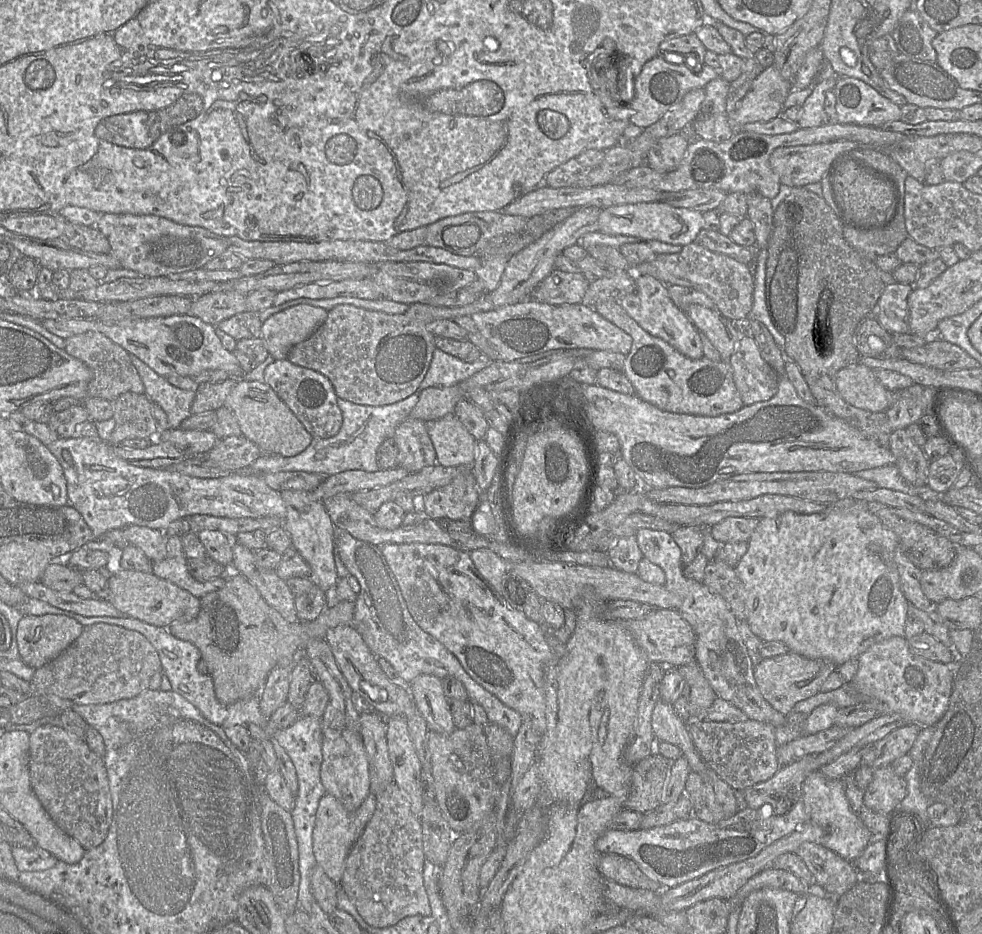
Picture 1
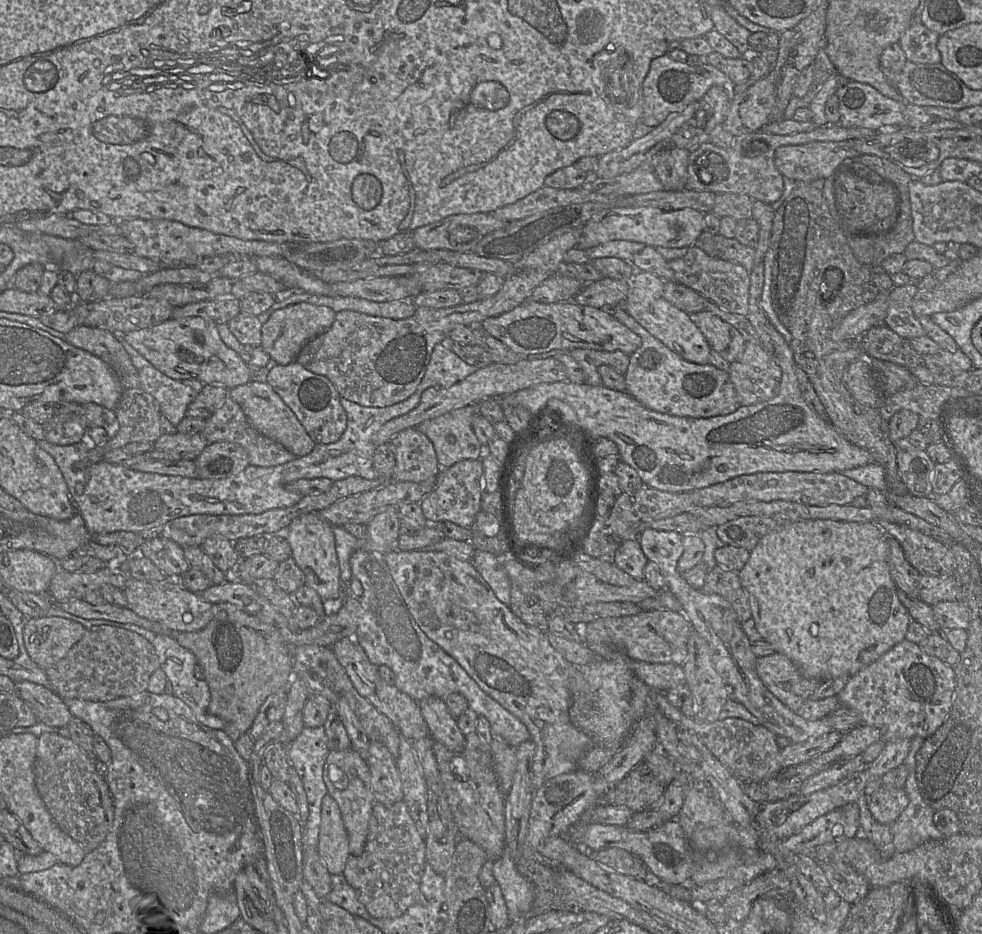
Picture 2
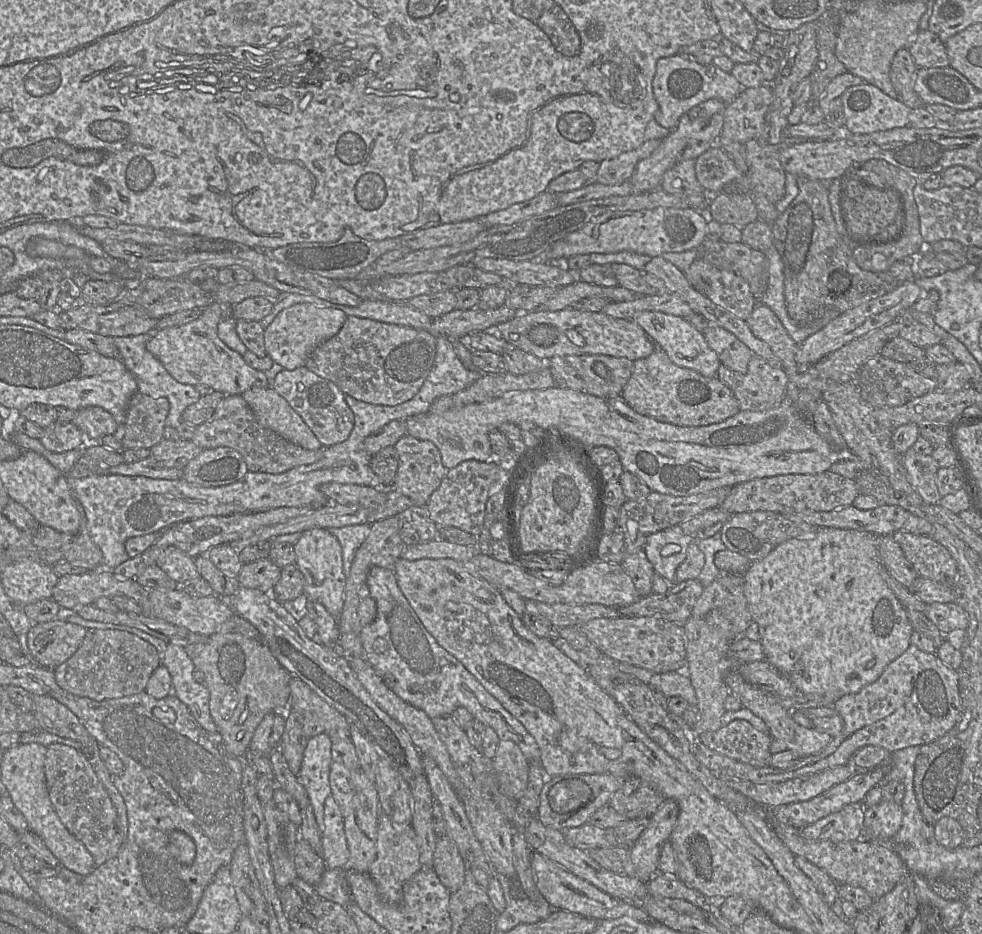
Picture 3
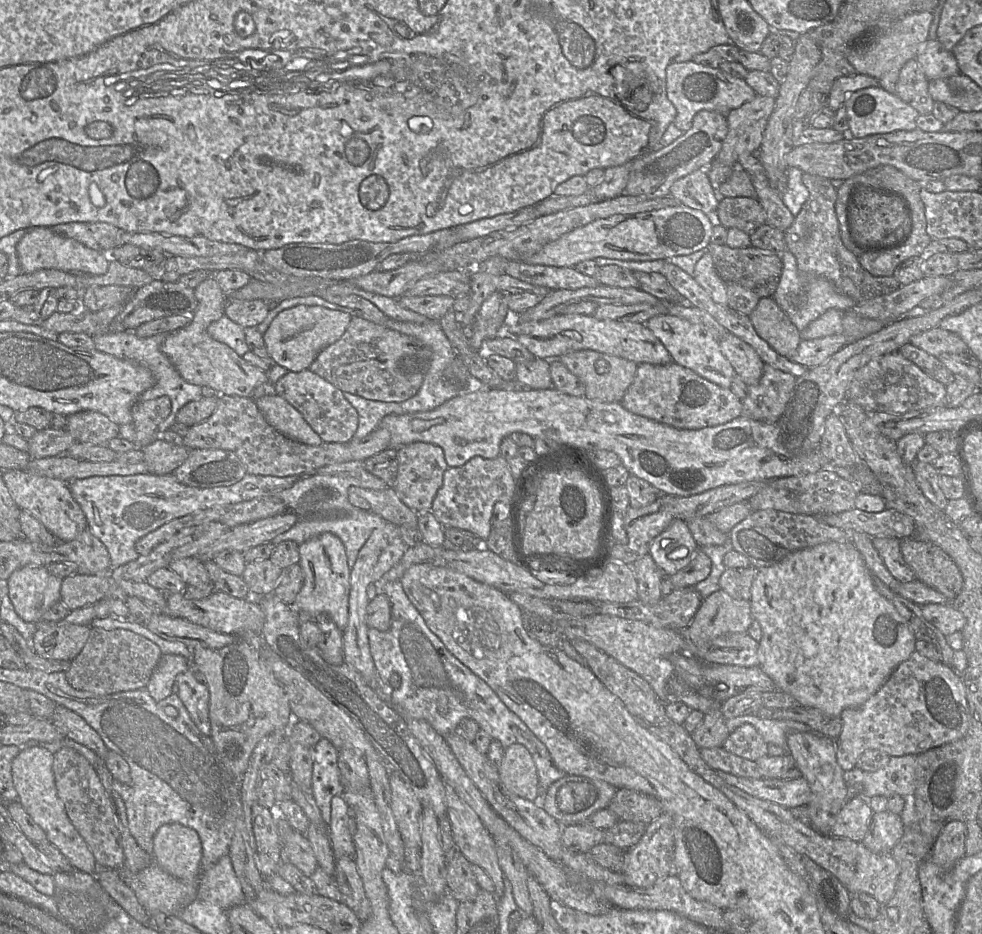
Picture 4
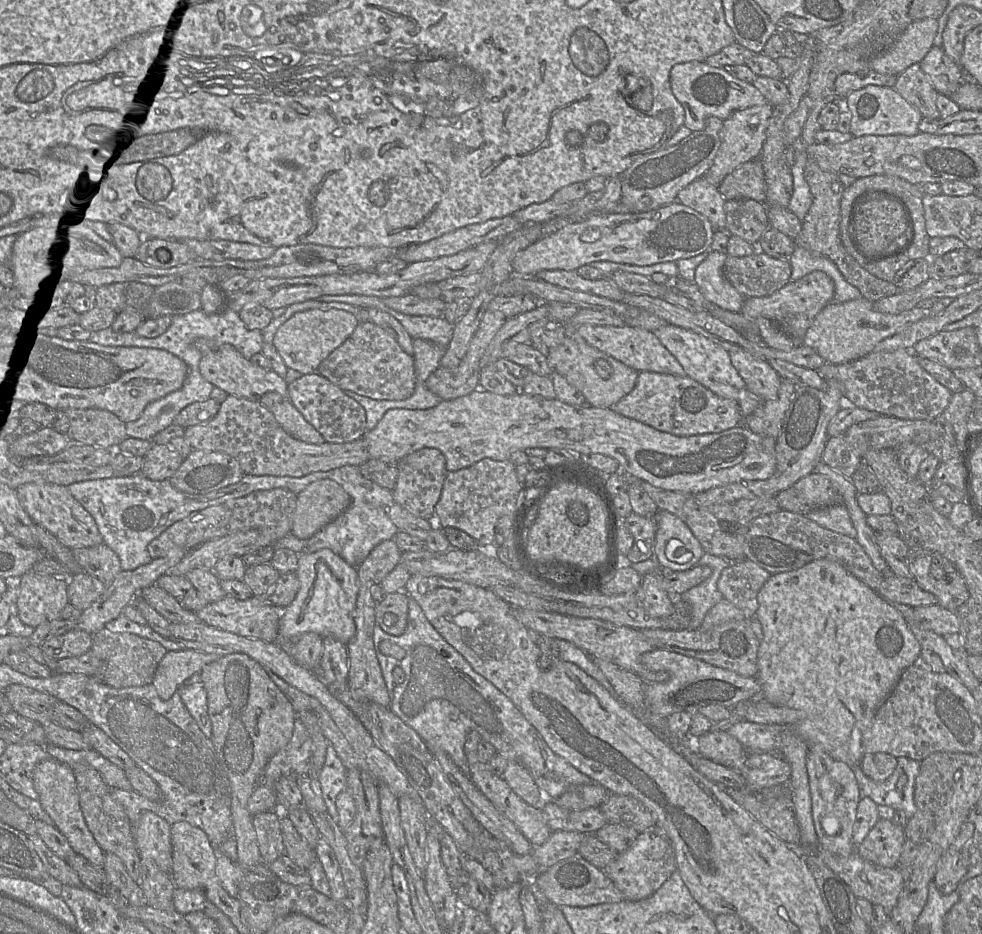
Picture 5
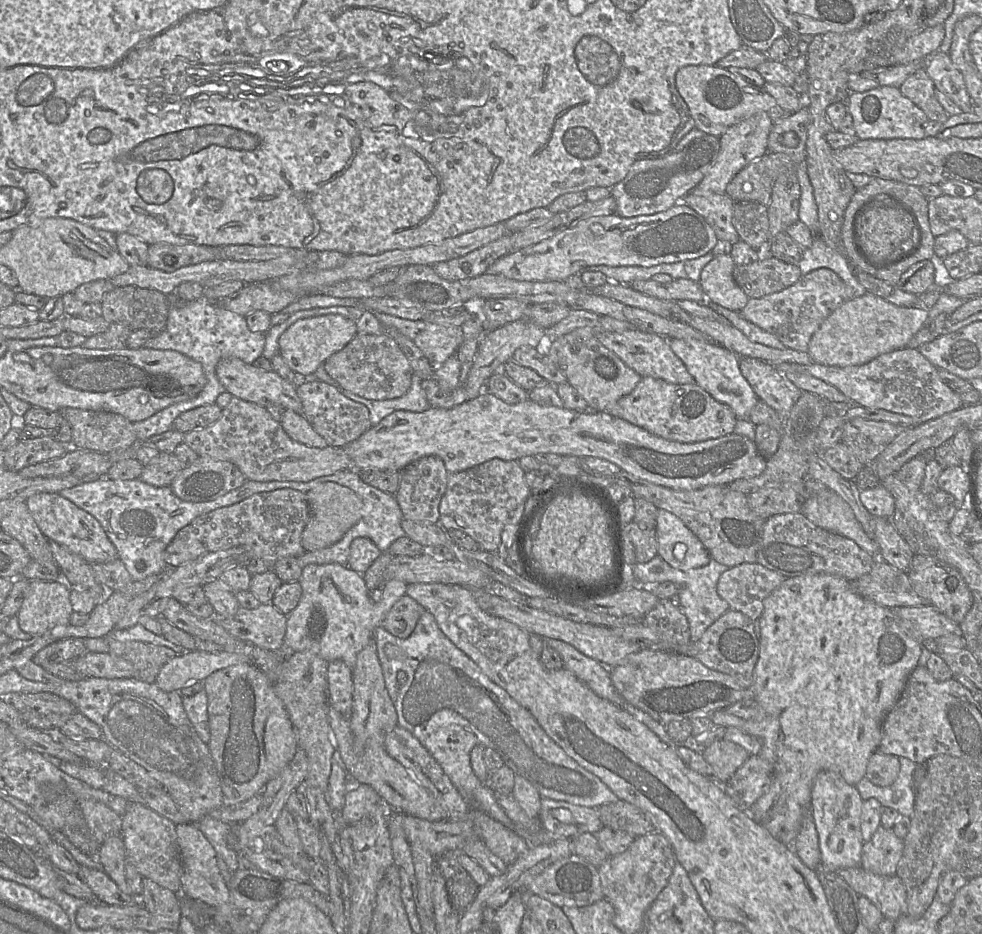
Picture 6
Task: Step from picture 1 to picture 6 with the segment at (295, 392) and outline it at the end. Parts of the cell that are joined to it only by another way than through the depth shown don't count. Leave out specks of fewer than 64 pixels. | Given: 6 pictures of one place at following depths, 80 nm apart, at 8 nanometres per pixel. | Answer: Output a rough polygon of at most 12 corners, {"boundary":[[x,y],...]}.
{"boundary":[[319,379],[296,386],[302,415],[332,447],[372,427],[368,408]]}

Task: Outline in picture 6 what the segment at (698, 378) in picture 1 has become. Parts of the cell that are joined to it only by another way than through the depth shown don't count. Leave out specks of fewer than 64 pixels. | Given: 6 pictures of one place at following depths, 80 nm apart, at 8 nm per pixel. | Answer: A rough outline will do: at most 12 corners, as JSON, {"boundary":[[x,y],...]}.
{"boundary":[[642,377],[606,410],[667,440],[734,432],[732,409],[692,384]]}

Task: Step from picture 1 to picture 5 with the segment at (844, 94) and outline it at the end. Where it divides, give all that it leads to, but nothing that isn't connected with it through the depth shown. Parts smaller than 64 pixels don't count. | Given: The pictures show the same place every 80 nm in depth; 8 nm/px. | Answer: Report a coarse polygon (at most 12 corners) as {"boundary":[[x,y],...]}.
{"boundary":[[868,85],[842,105],[850,133],[914,136],[921,112],[894,88]]}

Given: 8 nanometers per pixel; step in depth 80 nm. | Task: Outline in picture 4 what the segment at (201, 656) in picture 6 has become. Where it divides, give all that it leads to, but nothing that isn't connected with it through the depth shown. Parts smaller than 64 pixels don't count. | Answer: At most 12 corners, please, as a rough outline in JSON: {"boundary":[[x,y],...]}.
{"boundary":[[162,655],[146,686],[154,700],[170,696],[190,661]]}

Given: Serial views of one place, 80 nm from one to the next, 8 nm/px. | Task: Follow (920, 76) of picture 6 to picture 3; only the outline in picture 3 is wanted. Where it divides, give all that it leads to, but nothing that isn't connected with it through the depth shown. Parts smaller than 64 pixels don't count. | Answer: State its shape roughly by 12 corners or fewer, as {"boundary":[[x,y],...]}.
{"boundary":[[908,48],[896,52],[890,80],[897,99],[925,107],[915,91],[918,66]]}

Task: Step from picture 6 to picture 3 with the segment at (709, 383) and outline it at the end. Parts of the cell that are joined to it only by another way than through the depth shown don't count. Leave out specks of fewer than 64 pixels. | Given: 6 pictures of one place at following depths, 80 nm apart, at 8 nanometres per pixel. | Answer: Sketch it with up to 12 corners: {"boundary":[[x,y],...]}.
{"boundary":[[687,318],[634,320],[676,365],[716,377],[721,361]]}

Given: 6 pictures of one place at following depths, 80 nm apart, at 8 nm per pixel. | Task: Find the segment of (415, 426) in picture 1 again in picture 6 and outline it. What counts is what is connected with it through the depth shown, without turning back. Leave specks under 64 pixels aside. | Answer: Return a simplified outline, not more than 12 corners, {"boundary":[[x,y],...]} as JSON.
{"boundary":[[437,455],[400,471],[403,518],[439,524],[448,471]]}

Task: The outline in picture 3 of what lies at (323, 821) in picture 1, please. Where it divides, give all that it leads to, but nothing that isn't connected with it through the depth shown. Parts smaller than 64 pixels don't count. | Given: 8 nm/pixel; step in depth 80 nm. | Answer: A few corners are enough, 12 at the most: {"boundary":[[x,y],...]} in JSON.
{"boundary":[[331,795],[324,805],[321,853],[326,869],[350,859],[344,820]]}

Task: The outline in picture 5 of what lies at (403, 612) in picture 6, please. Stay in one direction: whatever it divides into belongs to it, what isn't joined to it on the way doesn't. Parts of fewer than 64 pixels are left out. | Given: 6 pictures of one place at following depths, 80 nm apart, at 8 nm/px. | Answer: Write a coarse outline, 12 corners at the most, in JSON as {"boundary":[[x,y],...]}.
{"boundary":[[406,592],[384,595],[376,624],[400,636],[408,622]]}

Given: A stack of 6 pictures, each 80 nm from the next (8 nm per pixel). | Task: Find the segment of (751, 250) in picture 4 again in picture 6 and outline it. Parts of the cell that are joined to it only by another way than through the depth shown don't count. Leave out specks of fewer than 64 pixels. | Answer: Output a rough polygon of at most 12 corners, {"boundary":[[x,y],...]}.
{"boundary":[[763,254],[735,265],[748,298],[786,289],[802,277],[798,265]]}

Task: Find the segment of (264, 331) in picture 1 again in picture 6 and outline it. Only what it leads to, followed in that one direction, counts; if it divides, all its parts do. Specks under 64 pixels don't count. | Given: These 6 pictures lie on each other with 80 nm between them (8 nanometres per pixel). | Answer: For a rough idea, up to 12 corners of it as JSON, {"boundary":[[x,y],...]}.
{"boundary":[[340,314],[297,320],[279,337],[293,372],[313,374],[357,334]]}

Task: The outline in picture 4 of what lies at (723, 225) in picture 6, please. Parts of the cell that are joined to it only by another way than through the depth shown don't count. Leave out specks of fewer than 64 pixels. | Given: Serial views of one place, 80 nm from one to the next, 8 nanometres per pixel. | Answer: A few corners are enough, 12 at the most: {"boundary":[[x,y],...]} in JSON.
{"boundary":[[705,170],[675,181],[670,195],[681,205],[715,216],[723,198]]}

